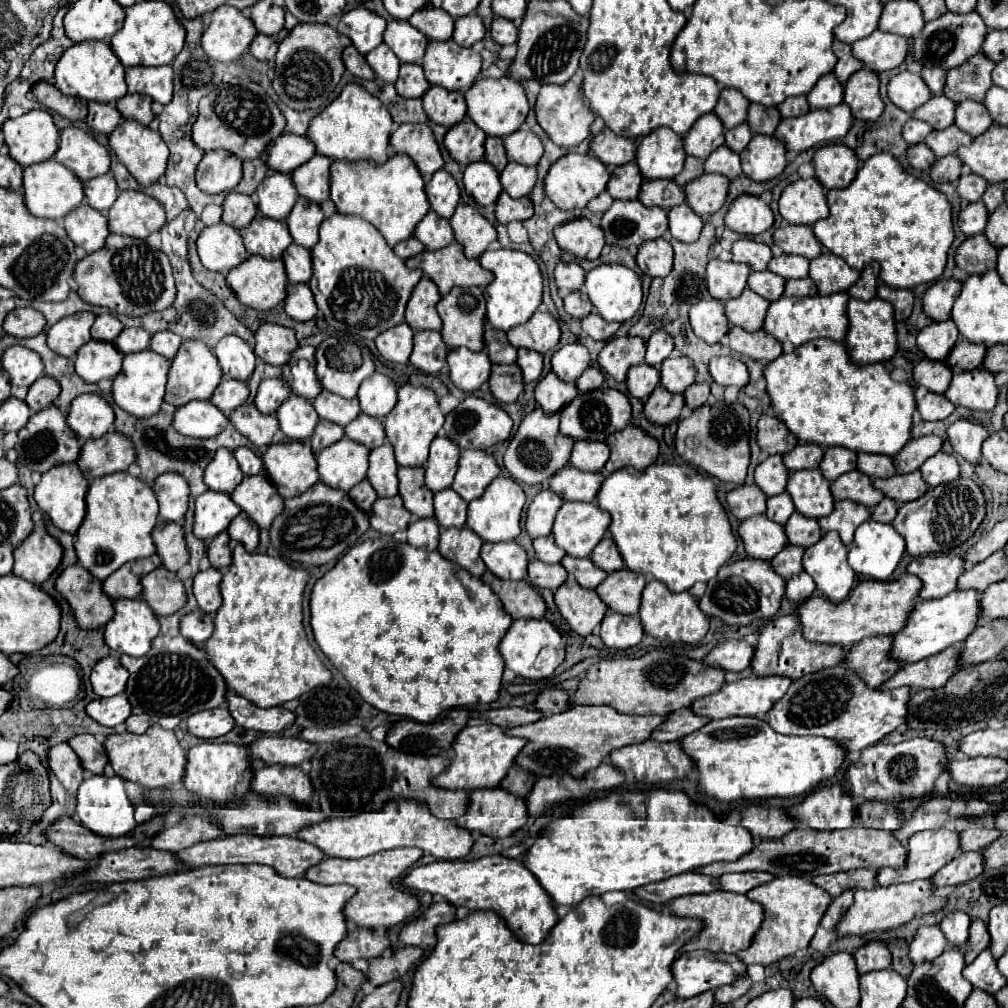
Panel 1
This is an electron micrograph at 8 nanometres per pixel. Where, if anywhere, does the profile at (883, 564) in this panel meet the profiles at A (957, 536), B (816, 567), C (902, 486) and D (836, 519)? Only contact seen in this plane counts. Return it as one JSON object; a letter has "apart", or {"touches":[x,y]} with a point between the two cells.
{"A":{"touches":[899,535]},"B":{"touches":[848,563]},"C":"apart","D":{"touches":[856,529]}}

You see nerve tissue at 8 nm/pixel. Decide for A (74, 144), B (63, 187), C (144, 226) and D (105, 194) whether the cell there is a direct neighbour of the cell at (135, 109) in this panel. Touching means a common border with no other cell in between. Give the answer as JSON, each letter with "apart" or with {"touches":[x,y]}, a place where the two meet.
{"A":"apart","B":"apart","C":"apart","D":"apart"}

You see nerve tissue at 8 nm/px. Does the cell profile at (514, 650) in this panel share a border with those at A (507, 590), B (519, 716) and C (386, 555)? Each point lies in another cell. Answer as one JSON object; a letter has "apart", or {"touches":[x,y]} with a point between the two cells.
{"A":{"touches":[528,618]},"B":"apart","C":{"touches":[499,644]}}

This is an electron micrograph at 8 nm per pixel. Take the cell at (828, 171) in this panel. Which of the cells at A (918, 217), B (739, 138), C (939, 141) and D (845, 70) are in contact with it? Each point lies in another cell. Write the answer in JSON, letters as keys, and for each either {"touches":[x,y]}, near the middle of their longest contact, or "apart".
{"A":{"touches":[849,182]},"B":"apart","C":"apart","D":"apart"}

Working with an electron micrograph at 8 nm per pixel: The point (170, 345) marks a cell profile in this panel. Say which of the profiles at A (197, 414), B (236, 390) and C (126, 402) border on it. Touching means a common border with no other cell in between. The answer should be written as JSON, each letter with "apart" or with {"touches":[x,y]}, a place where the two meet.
{"A":"apart","B":"apart","C":{"touches":[159,354]}}

